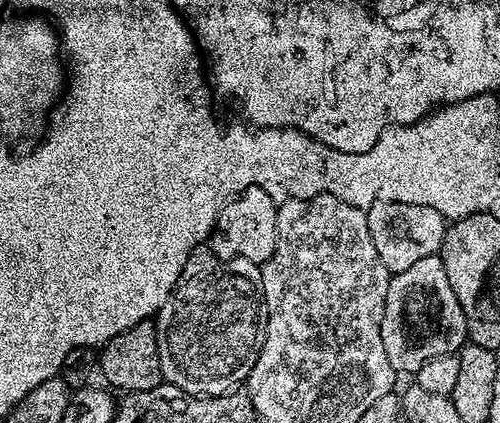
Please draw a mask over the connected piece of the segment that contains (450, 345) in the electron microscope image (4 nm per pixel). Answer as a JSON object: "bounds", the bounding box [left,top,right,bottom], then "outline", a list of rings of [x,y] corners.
{"bounds":[381,254,469,373],"outline":[[[440,254],[423,257],[423,261],[415,261],[415,265],[396,272],[387,285],[387,301],[383,305],[383,325],[381,326],[383,349],[387,353],[387,361],[391,361],[393,370],[398,373],[416,373],[431,357],[455,355],[465,346],[469,330],[463,317],[463,305],[459,305],[459,297],[455,297],[455,289],[451,289],[451,281],[447,281],[447,269],[443,269]]]}

